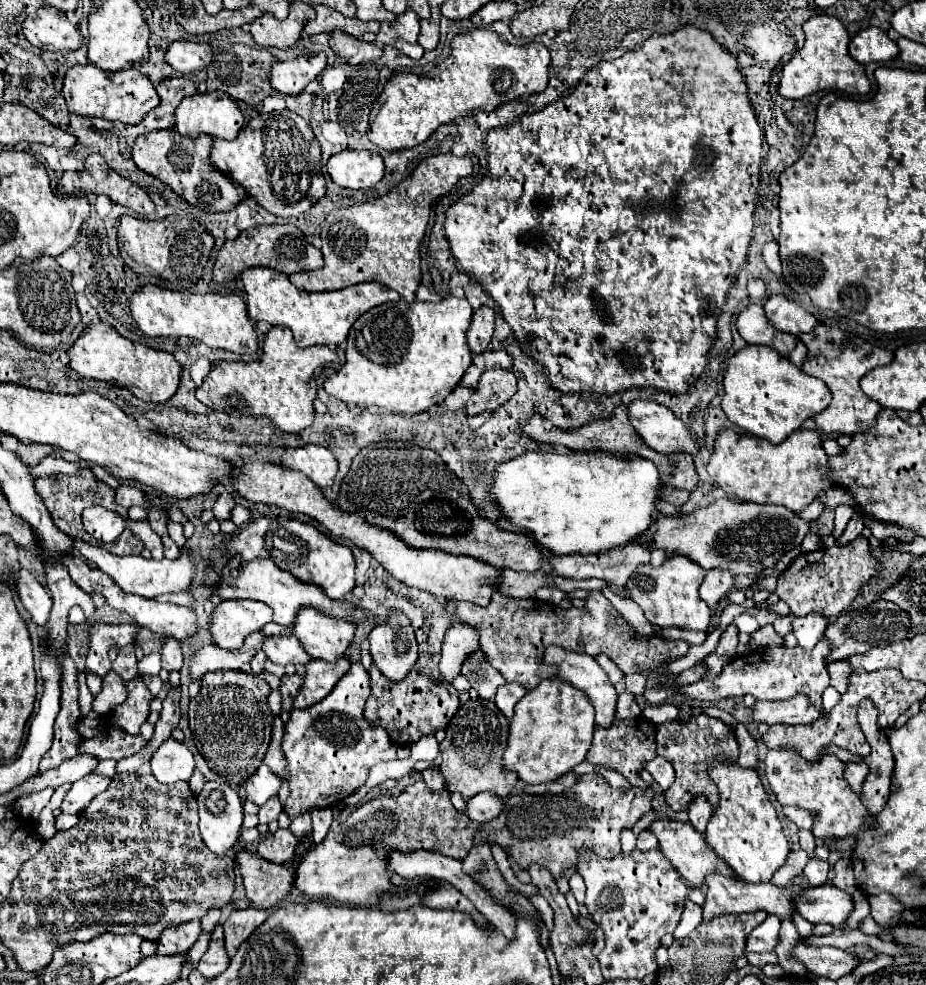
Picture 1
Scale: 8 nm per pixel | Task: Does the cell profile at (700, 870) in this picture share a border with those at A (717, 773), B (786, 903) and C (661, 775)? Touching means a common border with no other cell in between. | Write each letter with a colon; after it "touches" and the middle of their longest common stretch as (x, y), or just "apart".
A: touches (720, 857)
B: touches (720, 874)
C: apart

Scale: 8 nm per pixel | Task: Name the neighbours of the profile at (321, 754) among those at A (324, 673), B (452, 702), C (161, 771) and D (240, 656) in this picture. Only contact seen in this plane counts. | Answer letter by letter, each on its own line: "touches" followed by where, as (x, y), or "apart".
A: touches (326, 694)
B: touches (377, 726)
C: apart
D: apart

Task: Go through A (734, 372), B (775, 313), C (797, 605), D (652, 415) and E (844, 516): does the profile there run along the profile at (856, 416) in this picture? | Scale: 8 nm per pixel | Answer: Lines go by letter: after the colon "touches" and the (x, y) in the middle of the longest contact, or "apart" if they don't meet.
A: touches (825, 384)
B: touches (811, 329)
C: apart
D: apart
E: apart

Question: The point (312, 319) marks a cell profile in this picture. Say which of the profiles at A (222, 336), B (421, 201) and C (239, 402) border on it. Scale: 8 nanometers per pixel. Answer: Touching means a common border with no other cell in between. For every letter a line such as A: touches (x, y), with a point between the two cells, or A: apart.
A: touches (247, 311)
B: touches (345, 287)
C: touches (295, 341)

